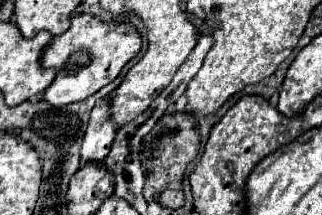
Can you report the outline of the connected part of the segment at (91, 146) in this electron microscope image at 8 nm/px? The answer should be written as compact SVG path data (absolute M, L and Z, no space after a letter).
M104 99L90 113L88 129L80 147L80 165L102 163L110 151L116 129L118 127L110 121L110 115L108 115L108 99Z

